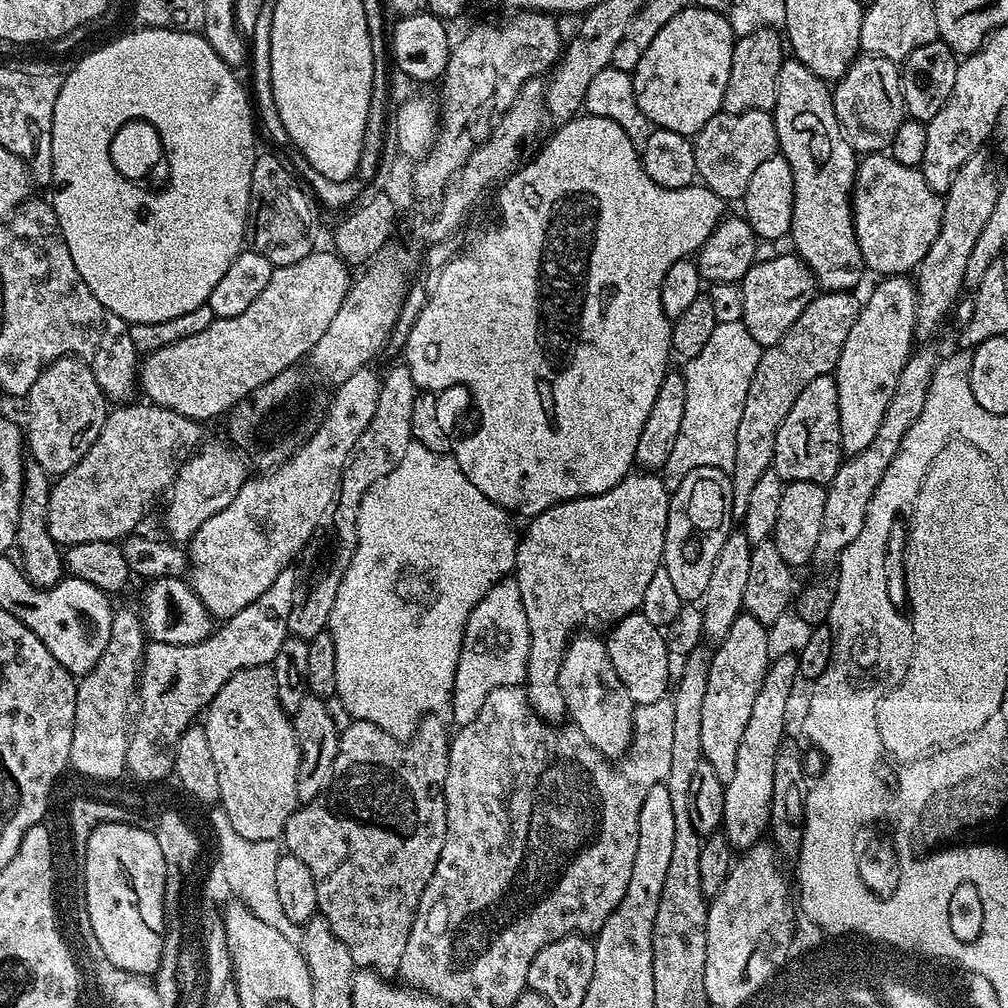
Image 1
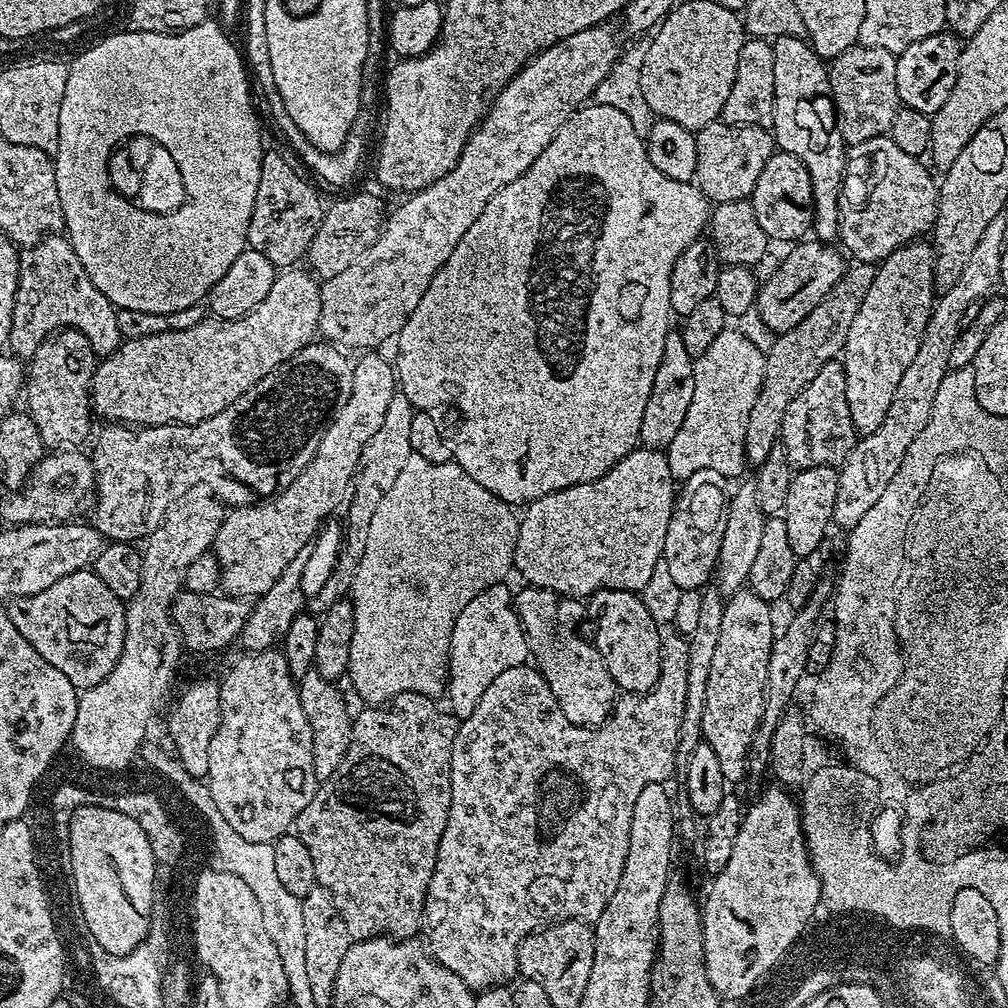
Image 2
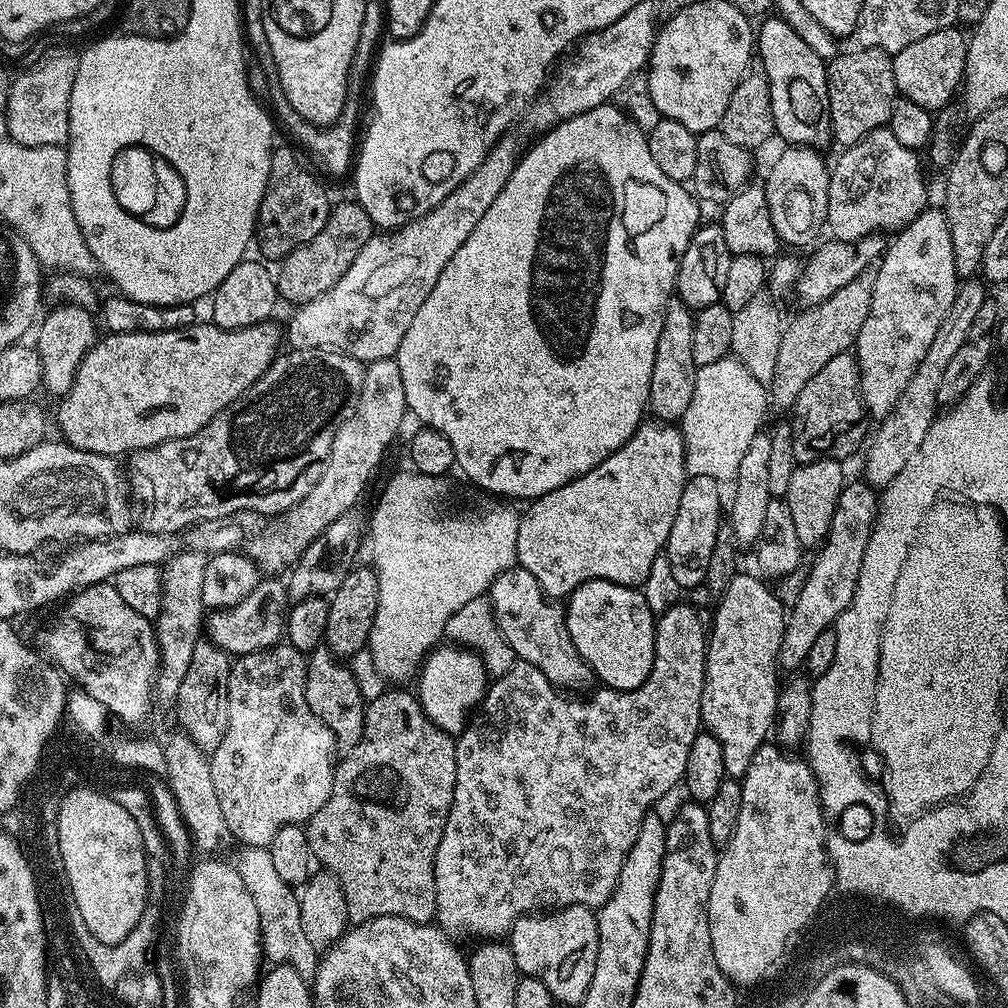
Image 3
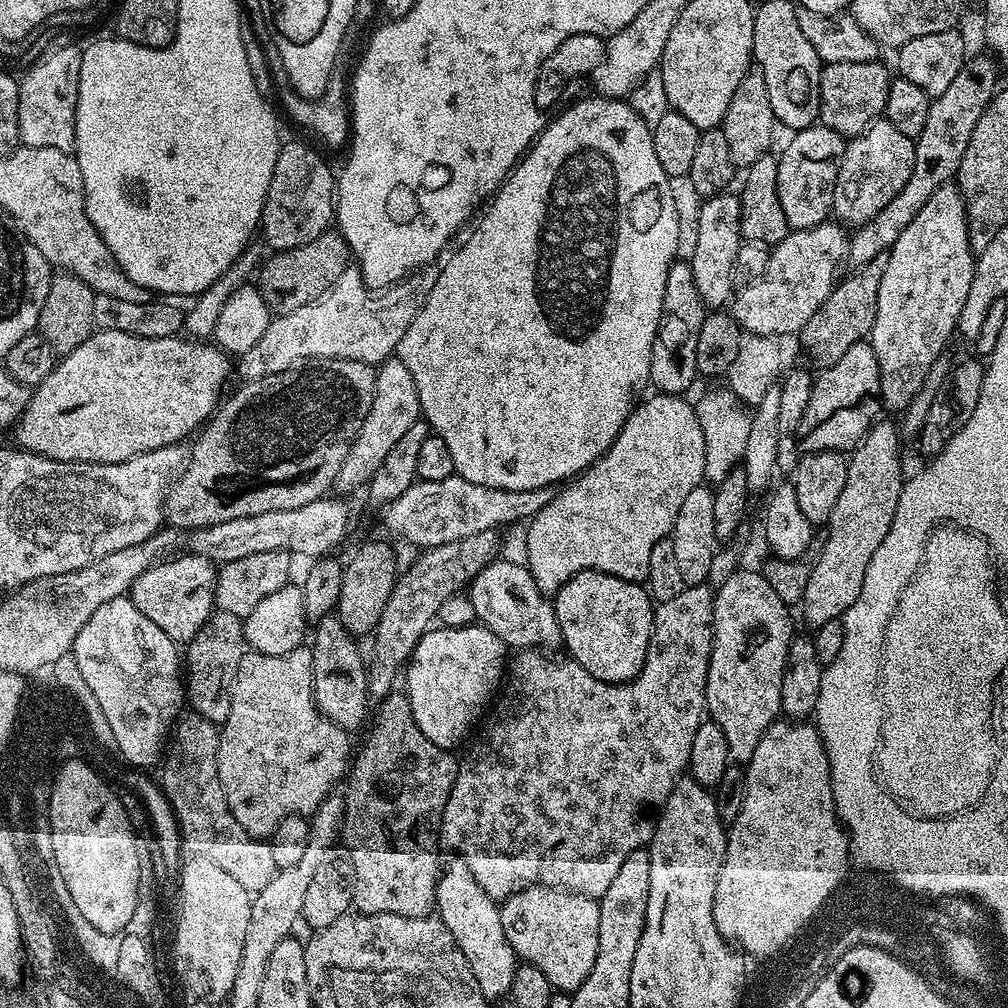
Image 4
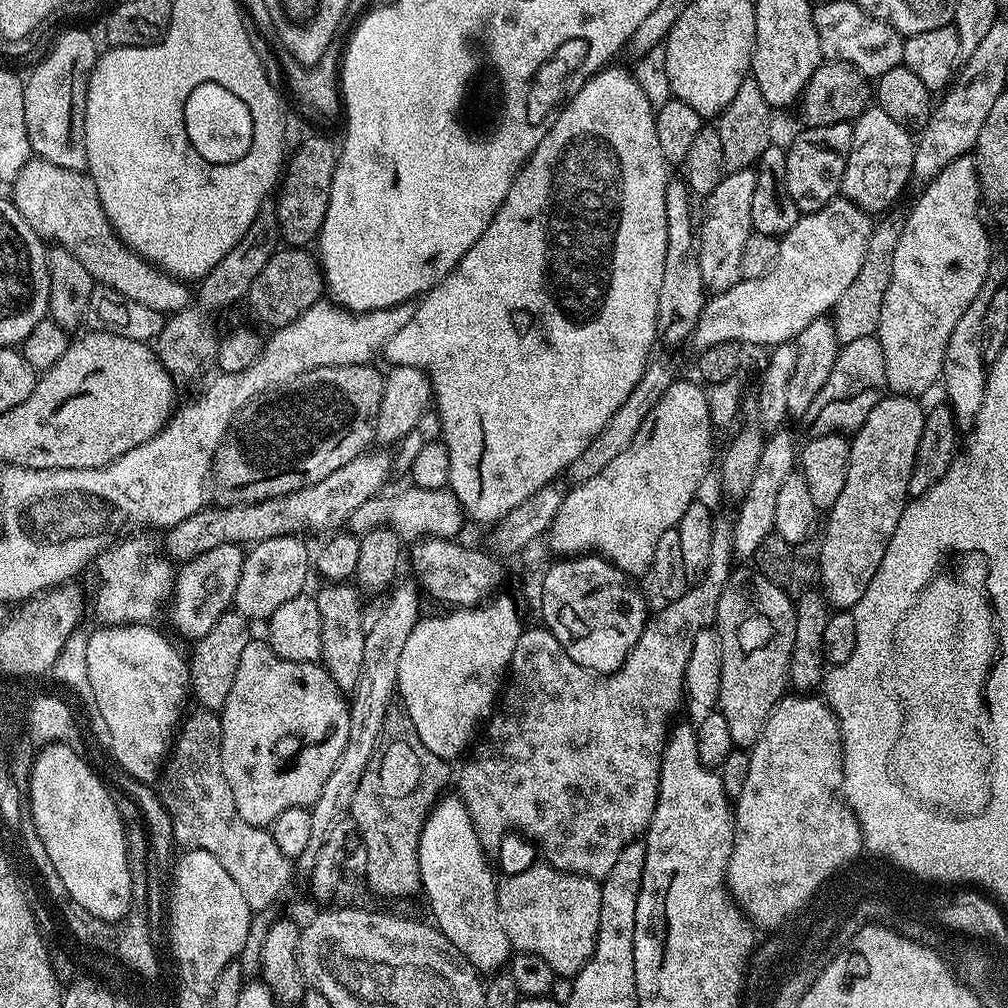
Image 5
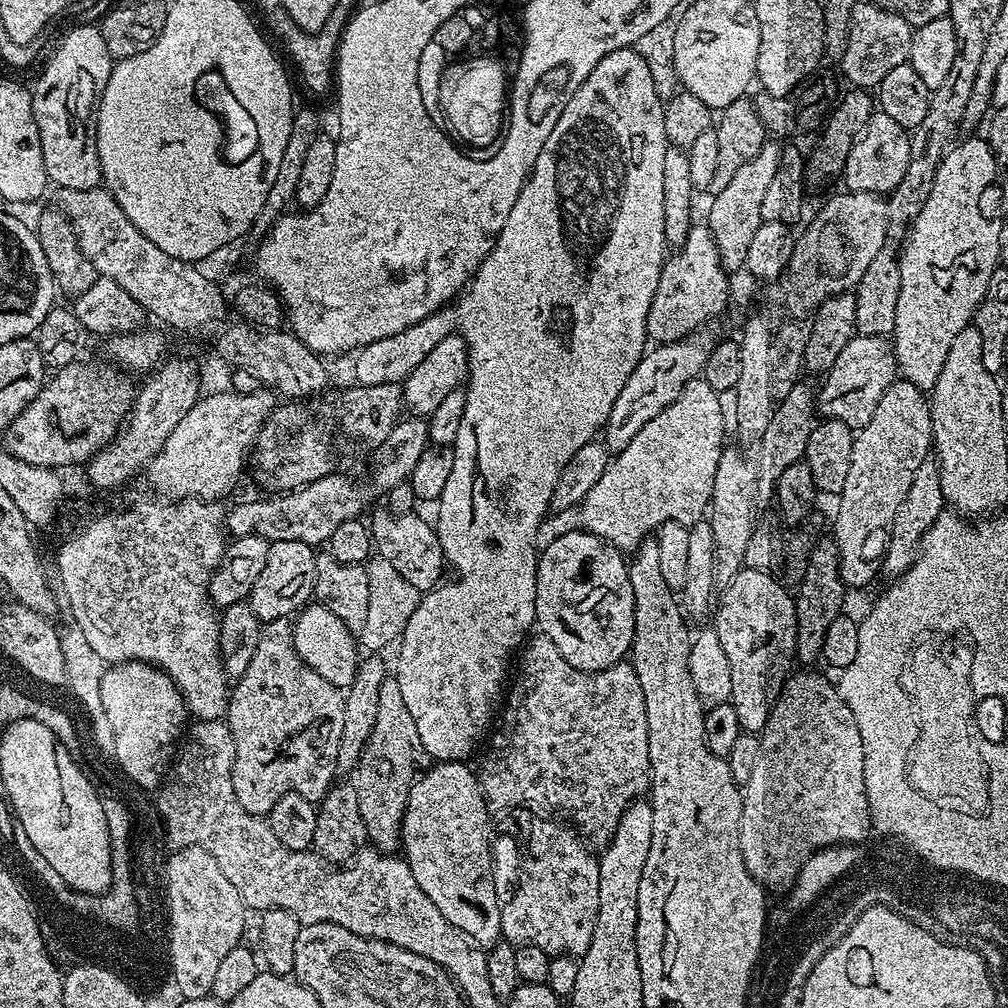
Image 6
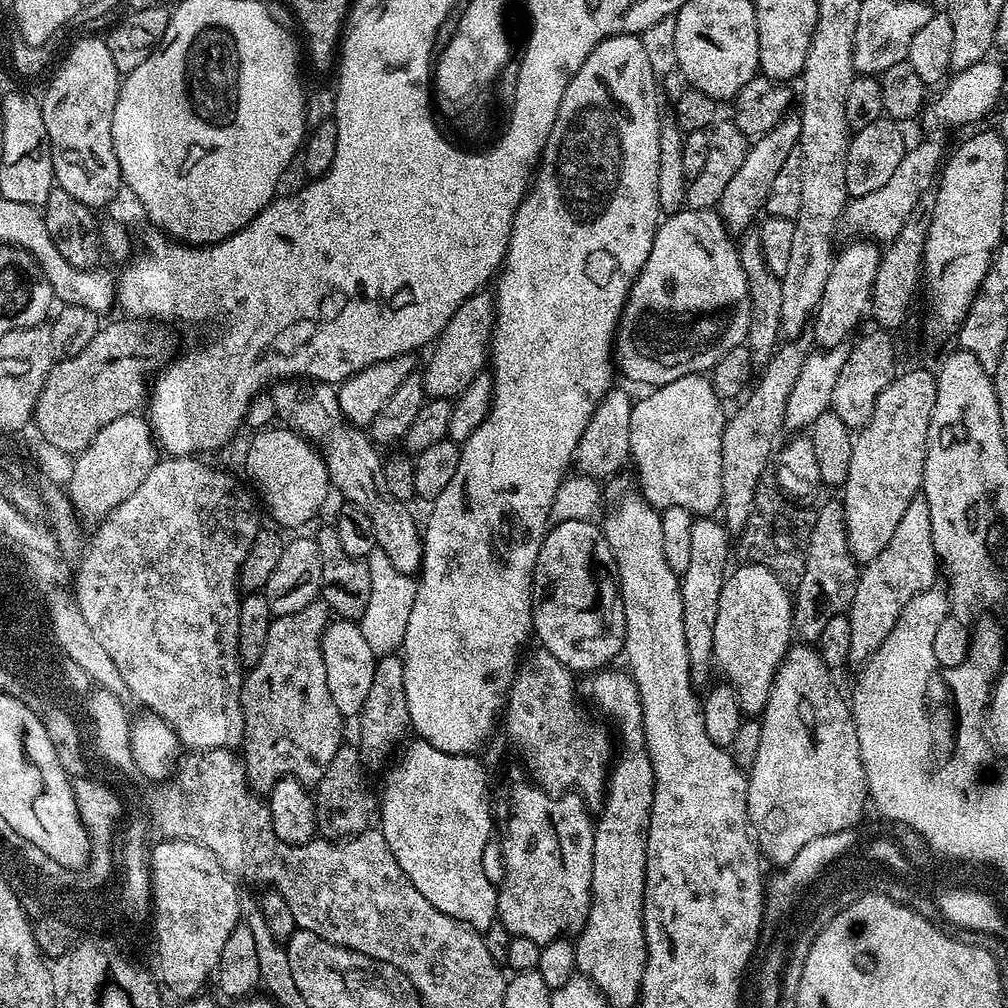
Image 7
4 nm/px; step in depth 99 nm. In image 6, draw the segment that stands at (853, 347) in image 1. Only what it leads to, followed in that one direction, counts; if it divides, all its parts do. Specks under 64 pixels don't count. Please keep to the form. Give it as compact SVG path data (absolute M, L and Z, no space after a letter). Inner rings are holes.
M972 136L961 144L953 143L940 159L930 198L926 198L922 210L918 210L918 218L914 218L904 247L900 250L902 286L898 290L898 307L894 310L894 330L890 339L896 355L897 373L919 388L930 390L934 382L938 382L938 374L942 374L942 366L946 363L946 354L954 338L958 338L958 334L973 323L976 307L986 294L986 286L990 286L990 274L1000 267L1000 224L984 216L980 209L980 199L995 182L996 176L996 159L987 139L980 137L979 140Z

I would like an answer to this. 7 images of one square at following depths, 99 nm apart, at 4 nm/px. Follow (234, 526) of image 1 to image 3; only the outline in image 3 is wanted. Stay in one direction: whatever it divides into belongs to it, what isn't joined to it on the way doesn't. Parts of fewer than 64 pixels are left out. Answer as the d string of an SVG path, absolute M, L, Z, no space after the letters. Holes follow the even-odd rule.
M396 358L369 363L364 370L358 406L354 414L342 422L338 434L334 434L334 446L328 455L328 463L322 470L322 478L314 482L314 490L310 490L302 502L247 541L246 554L257 568L268 574L280 574L283 568L283 572L291 569L303 552L316 539L323 537L338 517L360 504L364 483L379 470L384 451L395 442L404 424L404 416L408 415L406 390L402 390L402 372L398 370Z

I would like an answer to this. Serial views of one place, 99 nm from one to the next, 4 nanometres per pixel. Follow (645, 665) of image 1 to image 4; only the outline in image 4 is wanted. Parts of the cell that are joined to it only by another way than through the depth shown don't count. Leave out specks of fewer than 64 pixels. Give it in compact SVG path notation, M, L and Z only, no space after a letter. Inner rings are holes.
M579 572L554 597L563 647L594 678L624 684L642 670L652 637L654 601L643 583L635 584L605 572Z

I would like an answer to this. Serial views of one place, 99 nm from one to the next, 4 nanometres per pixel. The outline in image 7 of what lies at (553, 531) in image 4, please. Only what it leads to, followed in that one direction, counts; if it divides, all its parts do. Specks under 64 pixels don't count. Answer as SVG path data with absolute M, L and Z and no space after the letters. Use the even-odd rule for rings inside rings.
M704 374L683 376L649 392L652 392L649 396L633 403L630 414L630 460L633 465L636 463L638 491L657 510L677 504L697 517L711 517L722 502L722 434L726 419L720 396Z

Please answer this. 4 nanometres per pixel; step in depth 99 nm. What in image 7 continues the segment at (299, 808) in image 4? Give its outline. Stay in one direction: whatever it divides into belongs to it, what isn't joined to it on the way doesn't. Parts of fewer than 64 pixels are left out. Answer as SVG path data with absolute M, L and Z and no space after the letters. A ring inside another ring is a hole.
M320 598L311 600L307 606L294 614L275 617L270 626L270 634L266 634L266 646L262 650L262 658L258 658L258 662L247 669L242 686L242 714L244 715L242 759L244 772L248 776L248 785L257 794L271 792L272 787L284 776L292 776L294 779L302 781L305 786L315 786L322 778L322 774L326 774L326 766L330 766L330 758L334 758L334 754L341 746L340 731L343 730L346 720L345 717L341 716L338 706L334 706L334 698L330 698L330 686L326 686L326 662L322 662L322 646L320 645L320 639L324 637L324 632L328 629L329 623L330 609Z

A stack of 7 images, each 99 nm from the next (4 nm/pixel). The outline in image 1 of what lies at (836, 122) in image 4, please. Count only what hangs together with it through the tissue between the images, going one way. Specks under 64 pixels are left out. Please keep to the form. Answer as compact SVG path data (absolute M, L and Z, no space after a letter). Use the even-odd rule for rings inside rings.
M857 55L850 70L846 70L846 74L842 74L842 78L835 81L832 101L840 129L855 152L887 153L894 142L894 134L898 134L898 126L902 126L906 119L897 61L881 56Z

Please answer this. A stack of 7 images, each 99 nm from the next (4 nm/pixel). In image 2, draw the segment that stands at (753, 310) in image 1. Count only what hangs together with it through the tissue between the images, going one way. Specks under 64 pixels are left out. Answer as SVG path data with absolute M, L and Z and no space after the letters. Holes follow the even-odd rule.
M815 238L805 239L797 243L778 270L759 285L755 310L773 334L798 326L798 322L802 322L802 318L806 318L806 314L810 314L830 290L834 290L846 270L845 257L837 252L829 243Z

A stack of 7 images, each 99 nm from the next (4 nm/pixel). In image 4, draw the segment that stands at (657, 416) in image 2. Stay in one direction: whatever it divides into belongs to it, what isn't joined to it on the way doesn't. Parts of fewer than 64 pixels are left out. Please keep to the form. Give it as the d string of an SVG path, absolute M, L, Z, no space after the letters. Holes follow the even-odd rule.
M683 258L673 260L666 274L666 294L662 298L660 325L656 331L650 358L648 379L657 393L666 396L684 396L687 388L698 380L696 371L698 330L702 330L705 315L706 305L704 299L698 294L698 286L694 286L691 263Z

